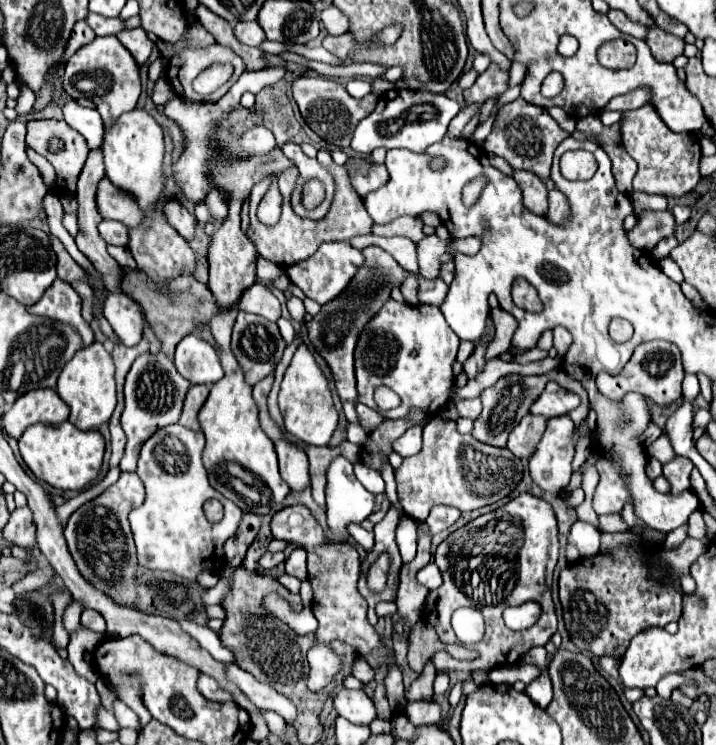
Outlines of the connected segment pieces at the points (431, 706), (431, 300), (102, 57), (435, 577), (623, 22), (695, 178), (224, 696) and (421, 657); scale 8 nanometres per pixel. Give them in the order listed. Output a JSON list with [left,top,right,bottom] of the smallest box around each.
[[404,701,440,725],[416,275,448,307],[62,37,140,127],[416,561,442,591],[608,11,648,39],[622,103,700,197],[198,675,232,701],[408,621,442,673]]

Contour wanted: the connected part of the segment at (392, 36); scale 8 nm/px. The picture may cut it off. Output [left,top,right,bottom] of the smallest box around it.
[376,25,402,45]

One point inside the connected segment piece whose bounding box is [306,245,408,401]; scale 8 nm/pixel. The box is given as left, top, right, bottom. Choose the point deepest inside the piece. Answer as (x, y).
(334, 332)

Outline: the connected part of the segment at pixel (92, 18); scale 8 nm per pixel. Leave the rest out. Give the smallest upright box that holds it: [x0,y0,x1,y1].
[86,13,124,35]

